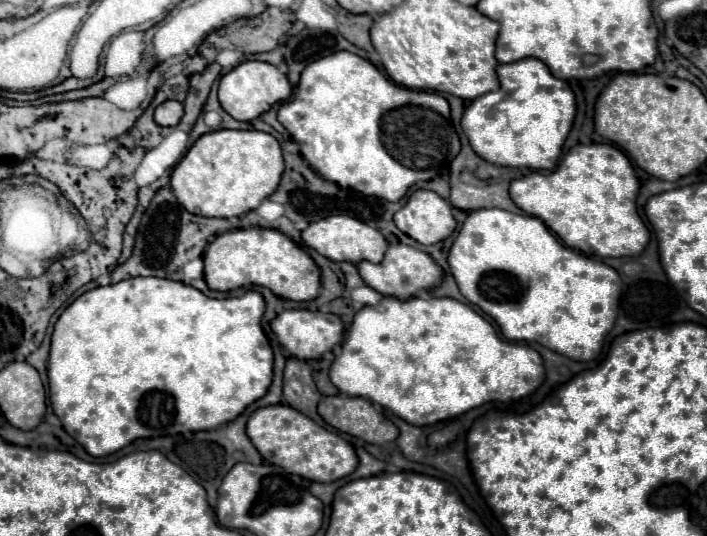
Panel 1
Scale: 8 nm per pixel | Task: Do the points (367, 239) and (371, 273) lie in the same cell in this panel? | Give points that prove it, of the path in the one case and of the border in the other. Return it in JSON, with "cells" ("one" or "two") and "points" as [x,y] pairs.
{"cells":"two","points":[[357,265],[363,261],[379,264],[384,259],[384,254],[386,253],[386,250],[389,248],[389,245]]}

